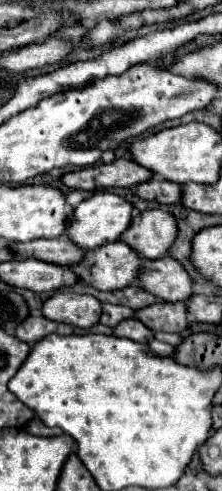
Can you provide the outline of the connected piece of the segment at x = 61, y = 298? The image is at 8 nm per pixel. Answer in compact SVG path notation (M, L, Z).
M55 292L43 302L43 316L53 322L65 322L69 326L91 328L101 318L101 302L87 294Z

